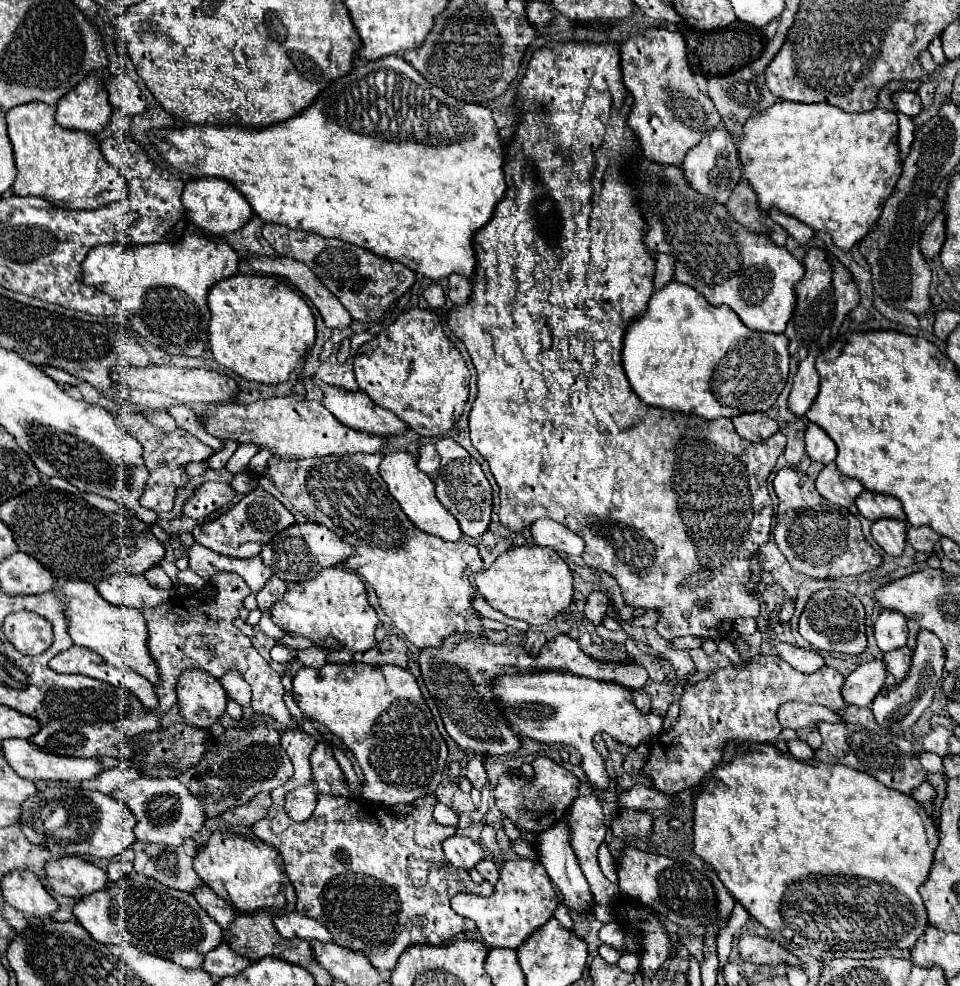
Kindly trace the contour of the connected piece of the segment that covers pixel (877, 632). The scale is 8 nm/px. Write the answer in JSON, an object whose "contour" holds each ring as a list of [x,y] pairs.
{"contour":[[[882,610],[876,624],[874,624],[874,636],[876,636],[878,648],[882,652],[904,648],[908,644],[906,618],[898,612]]]}

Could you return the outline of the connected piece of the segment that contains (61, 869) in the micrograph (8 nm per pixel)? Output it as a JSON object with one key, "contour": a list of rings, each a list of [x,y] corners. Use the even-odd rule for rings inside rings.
{"contour":[[[64,856],[46,862],[46,880],[54,892],[70,898],[84,898],[90,892],[104,888],[106,872],[78,856]]]}

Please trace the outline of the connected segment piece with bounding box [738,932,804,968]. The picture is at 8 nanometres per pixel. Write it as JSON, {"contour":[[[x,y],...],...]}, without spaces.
{"contour":[[[744,932],[740,936],[738,952],[744,962],[752,962],[756,966],[760,966],[760,964],[768,964],[768,966],[786,964],[790,968],[804,968],[804,962],[800,958],[796,958],[792,952],[788,952],[786,948],[782,948],[780,942],[760,938],[760,936],[754,936],[748,932]]]}

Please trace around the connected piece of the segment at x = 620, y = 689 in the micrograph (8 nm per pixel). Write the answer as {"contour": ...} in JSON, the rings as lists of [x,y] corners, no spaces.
{"contour":[[[540,672],[540,674],[514,674],[496,680],[496,698],[504,716],[520,736],[528,736],[544,744],[564,744],[574,746],[582,754],[582,768],[590,782],[604,790],[610,782],[605,765],[594,766],[594,734],[608,734],[620,744],[636,750],[644,738],[656,736],[662,730],[664,716],[656,710],[642,712],[630,700],[630,690],[618,682],[592,680],[584,676],[560,674],[560,672]]]}

